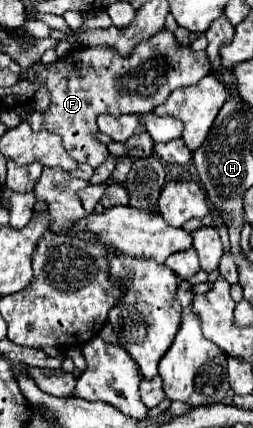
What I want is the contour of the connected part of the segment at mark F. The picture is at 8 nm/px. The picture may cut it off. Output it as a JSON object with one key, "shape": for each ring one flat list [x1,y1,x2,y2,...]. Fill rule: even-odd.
{"shape":[[164,29,154,39,148,39,146,43,140,43,138,49,132,51,130,57,120,57,116,51,110,51,106,45,98,47,82,47,80,51,74,49,70,51,68,57,58,59,52,67,44,67,42,63,38,69,30,69,28,77,40,87,42,83,48,85,52,93,52,105,44,113,44,129,50,133,56,133,62,137,62,143,66,151,76,159,78,163,88,163,90,167,100,167,108,159,108,149,98,147,100,141,96,139,96,117,102,113,110,115,124,115,124,113,152,113,158,105,162,105,168,95,180,87,190,87,198,83,198,79,206,77,210,73,210,63,206,51,194,51,192,47,182,47,176,39,174,33]]}

